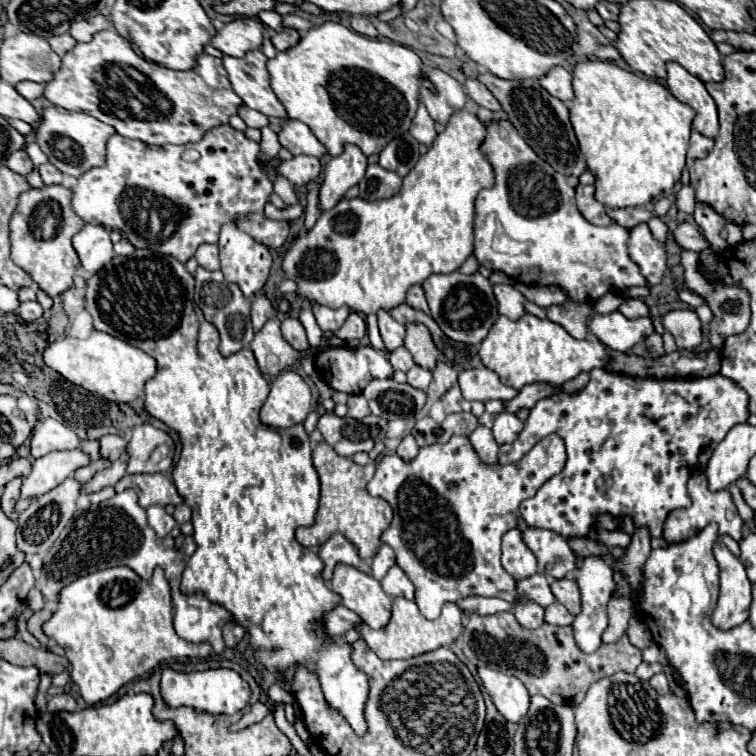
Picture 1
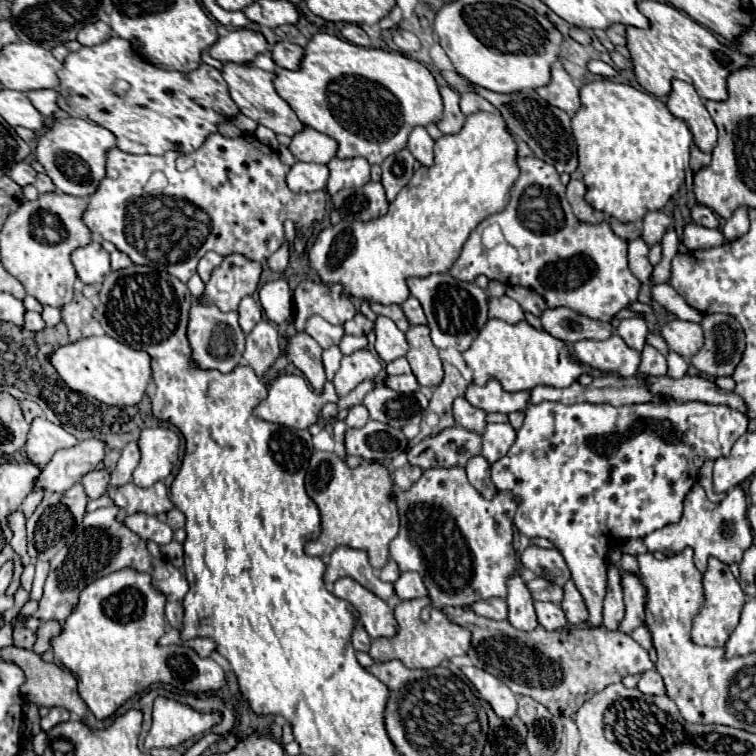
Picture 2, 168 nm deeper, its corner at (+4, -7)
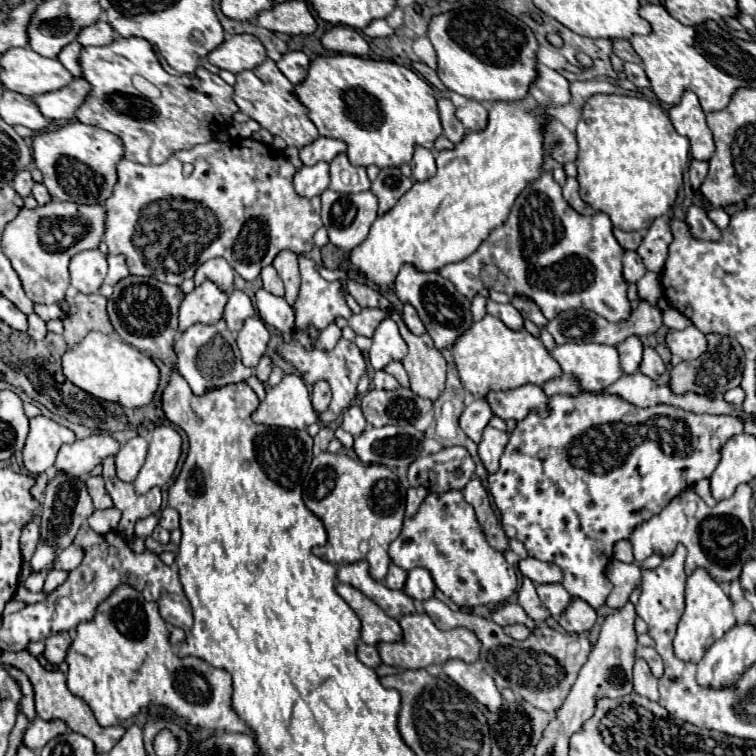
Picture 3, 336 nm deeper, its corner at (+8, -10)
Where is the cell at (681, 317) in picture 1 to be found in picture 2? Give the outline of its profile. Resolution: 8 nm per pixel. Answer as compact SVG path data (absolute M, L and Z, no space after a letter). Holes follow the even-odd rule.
M672 319L662 327L662 337L666 339L670 351L680 353L682 357L692 357L704 345L704 333L698 323Z

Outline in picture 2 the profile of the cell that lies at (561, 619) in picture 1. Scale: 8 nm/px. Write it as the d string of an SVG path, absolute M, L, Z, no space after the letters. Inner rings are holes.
M534 601L534 609L536 609L536 615L538 615L538 623L540 623L544 629L554 631L554 629L560 629L560 627L566 627L564 611L560 609L560 605Z

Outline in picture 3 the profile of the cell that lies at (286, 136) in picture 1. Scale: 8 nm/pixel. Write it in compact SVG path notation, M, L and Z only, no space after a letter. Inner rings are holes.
M320 136L316 142L300 148L300 160L306 166L314 166L318 162L330 162L334 156L338 156L344 150L346 150L346 144L342 140Z

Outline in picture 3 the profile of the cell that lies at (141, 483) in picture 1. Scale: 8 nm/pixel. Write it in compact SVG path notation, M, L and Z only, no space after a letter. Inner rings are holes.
M115 458L114 464L110 460L104 464L105 488L112 498L114 507L122 510L122 520L118 524L118 532L126 538L132 540L134 524L150 514L156 514L160 510L160 488L152 488L150 492L138 496L132 488L132 484L126 484L116 476ZM114 466L114 470L110 470Z

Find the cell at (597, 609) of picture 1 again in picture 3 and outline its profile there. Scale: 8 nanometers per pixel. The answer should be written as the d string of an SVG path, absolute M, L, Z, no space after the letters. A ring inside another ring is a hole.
M556 394L556 396L552 396L548 400L548 414L546 416L532 410L524 420L518 422L518 426L510 434L510 440L508 440L508 446L506 446L502 458L500 458L498 472L488 476L488 490L490 490L490 494L494 498L494 504L496 504L498 512L500 512L500 524L502 524L506 536L520 540L526 546L530 556L560 566L562 572L564 572L564 584L562 586L568 590L568 594L586 600L596 610L606 602L606 596L612 590L612 584L604 576L604 568L612 558L614 544L618 540L630 538L632 530L636 526L640 526L640 522L646 522L648 518L660 514L660 510L664 510L664 506L668 506L668 502L672 498L676 498L676 494L690 488L692 484L696 484L702 478L710 478L710 474L714 472L714 468L720 462L722 446L732 436L738 436L738 434L742 434L742 422L738 418L732 418L732 416L692 414L692 412L676 410L676 408L670 408L670 406L664 406L664 404L658 404L658 406L652 406L652 408L638 408L638 406L626 402L626 400L618 398L618 396L610 396L610 394L580 394L576 398ZM682 432L686 432L690 436L682 438Z

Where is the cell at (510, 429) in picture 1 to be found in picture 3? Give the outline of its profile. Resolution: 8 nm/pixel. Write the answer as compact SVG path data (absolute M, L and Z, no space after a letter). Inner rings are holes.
M492 426L484 428L482 440L478 444L478 454L480 454L480 460L490 474L498 470L498 466L500 466L498 460L500 460L500 454L504 452L506 444L508 444L508 434L506 432L496 430Z

